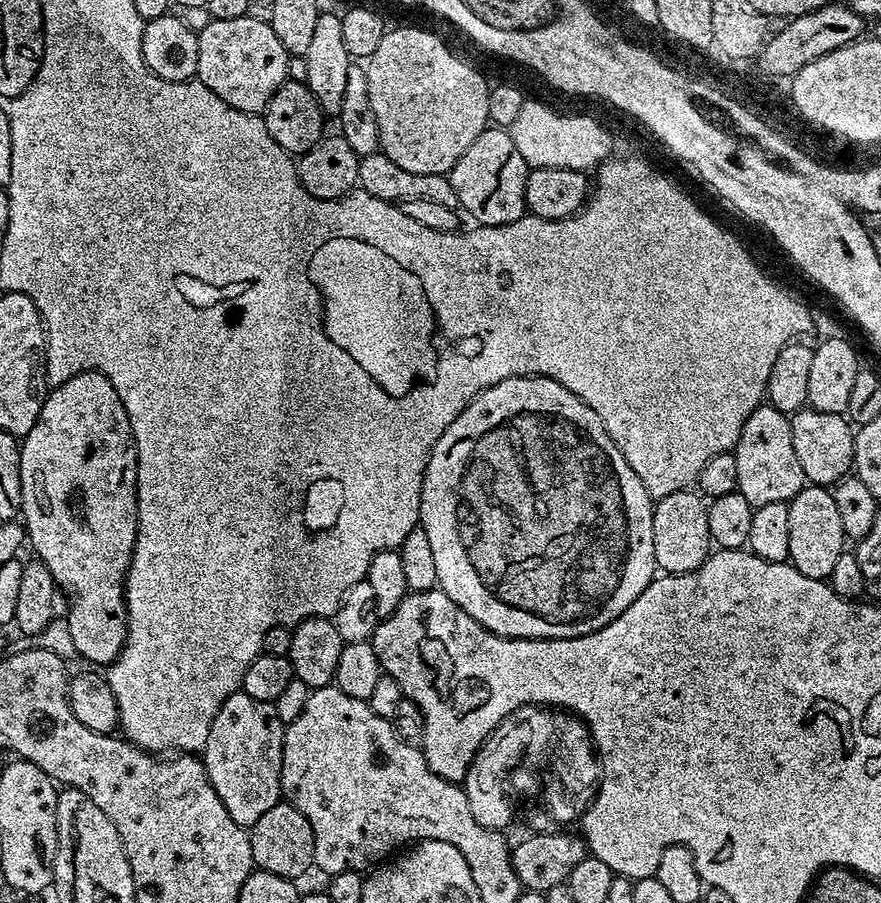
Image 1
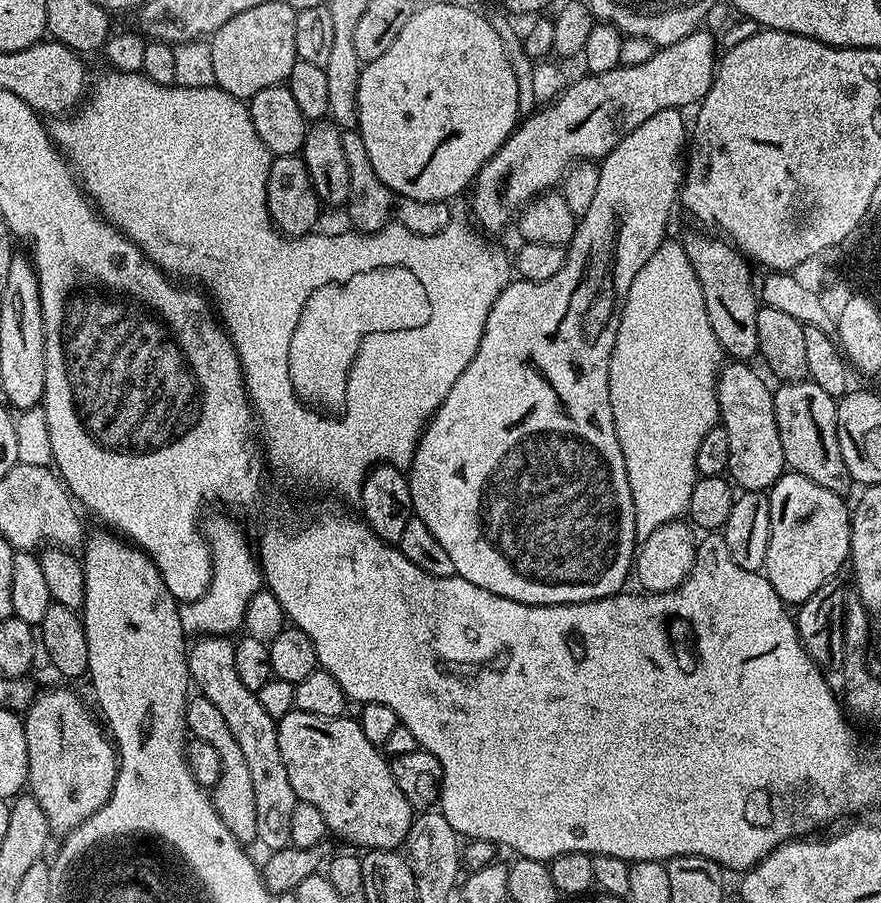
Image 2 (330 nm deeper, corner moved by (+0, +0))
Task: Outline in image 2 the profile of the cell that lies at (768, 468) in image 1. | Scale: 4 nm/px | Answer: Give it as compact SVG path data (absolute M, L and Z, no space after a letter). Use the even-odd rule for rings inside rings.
M728 362L721 367L716 378L716 397L720 418L726 435L730 437L730 462L727 475L737 489L746 492L764 492L771 489L779 476L784 475L786 465L782 454L782 438L778 434L778 422L774 418L773 389L752 369L748 362Z

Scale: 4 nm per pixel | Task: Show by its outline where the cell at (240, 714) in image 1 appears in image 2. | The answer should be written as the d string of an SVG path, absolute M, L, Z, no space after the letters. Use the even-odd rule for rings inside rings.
M204 634L197 640L200 641L193 648L191 645L187 649L188 675L195 691L210 698L210 702L222 710L222 718L226 718L230 734L238 738L238 746L246 758L246 767L250 769L250 782L254 782L256 840L264 843L268 852L287 848L292 843L290 821L297 799L294 786L290 786L290 778L286 778L286 766L278 750L277 721L262 710L256 693L246 690L242 678L238 678L238 666L234 666L235 643L224 634Z

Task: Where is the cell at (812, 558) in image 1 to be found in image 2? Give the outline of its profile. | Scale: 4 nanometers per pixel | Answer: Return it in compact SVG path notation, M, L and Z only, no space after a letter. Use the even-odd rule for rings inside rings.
M788 470L776 479L767 493L770 506L770 542L766 550L766 562L762 574L774 586L778 598L785 605L799 606L822 586L822 582L830 582L841 575L840 567L847 565L852 550L852 522L850 508L845 497L826 490L826 486L818 486L818 482L810 482L802 474Z

